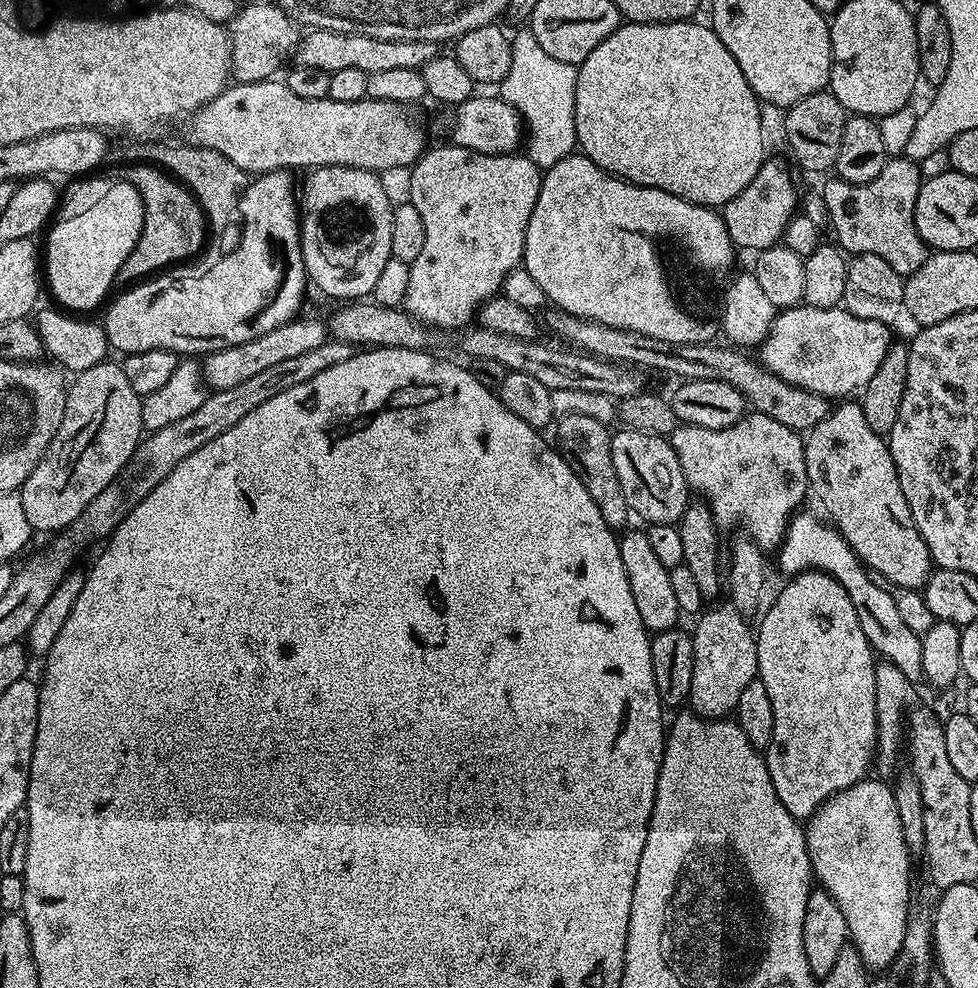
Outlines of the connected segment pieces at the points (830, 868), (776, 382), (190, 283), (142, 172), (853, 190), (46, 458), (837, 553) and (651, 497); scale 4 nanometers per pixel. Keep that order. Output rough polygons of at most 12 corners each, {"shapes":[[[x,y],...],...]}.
{"shapes":[[[889,785],[806,821],[813,877],[865,968],[906,934],[908,859]],[[557,308],[571,347],[681,381],[730,382],[755,411],[807,434],[829,397],[743,351],[678,344]],[[293,173],[244,189],[244,242],[200,280],[107,305],[109,349],[200,358],[297,319]],[[128,162],[142,234],[116,275],[143,281],[205,247],[204,211],[175,176]],[[921,165],[823,181],[830,232],[906,278],[930,255],[914,226]],[[119,363],[71,377],[18,489],[60,534],[132,463],[142,397]],[[804,511],[778,549],[850,594],[873,653],[923,681],[920,636],[835,527]],[[621,427],[612,457],[629,509],[676,524],[690,489],[671,439]]]}

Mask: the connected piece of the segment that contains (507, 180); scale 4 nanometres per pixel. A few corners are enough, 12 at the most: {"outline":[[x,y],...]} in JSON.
{"outline":[[429,147],[403,307],[473,323],[521,267],[541,169]]}

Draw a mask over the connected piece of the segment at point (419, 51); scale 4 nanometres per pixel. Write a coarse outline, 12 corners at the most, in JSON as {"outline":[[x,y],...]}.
{"outline":[[318,28],[294,53],[331,73],[423,69],[437,54],[421,40],[383,40]]}

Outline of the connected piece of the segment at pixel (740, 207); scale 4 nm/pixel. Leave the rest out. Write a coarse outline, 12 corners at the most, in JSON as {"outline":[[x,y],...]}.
{"outline":[[772,158],[722,205],[737,249],[772,248],[798,188]]}

